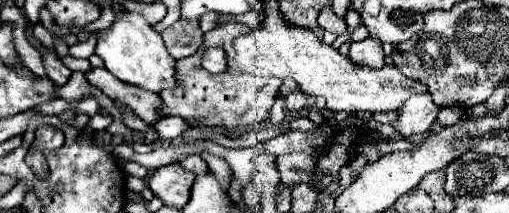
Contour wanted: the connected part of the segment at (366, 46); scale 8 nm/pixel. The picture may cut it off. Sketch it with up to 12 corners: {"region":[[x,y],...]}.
{"region":[[378,38],[352,42],[352,64],[378,70],[384,66]]}

